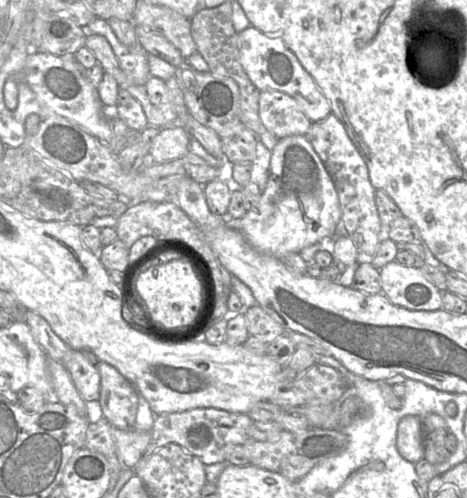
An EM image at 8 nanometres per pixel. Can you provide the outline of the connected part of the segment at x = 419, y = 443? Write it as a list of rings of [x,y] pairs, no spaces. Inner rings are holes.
[[[407,415],[398,423],[396,446],[399,454],[413,464],[424,459],[424,434],[421,419]]]

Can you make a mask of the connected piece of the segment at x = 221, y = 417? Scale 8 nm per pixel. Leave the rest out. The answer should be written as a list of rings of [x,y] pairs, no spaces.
[[[196,408],[184,412],[156,415],[151,430],[151,441],[141,460],[148,459],[156,450],[176,443],[197,456],[205,465],[226,462],[226,455],[234,445],[243,445],[247,430],[254,422],[247,414],[233,413],[216,408]]]

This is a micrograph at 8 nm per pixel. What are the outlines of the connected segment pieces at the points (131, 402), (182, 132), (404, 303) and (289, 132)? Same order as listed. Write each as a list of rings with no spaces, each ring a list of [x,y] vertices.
[[[99,361],[96,365],[100,376],[98,403],[105,418],[114,428],[135,429],[139,393],[115,367]]]
[[[167,125],[160,128],[159,134],[154,139],[149,155],[156,163],[165,163],[181,159],[187,154],[191,136],[185,128]]]
[[[397,261],[379,269],[381,293],[396,306],[410,310],[442,309],[443,292],[427,280],[419,265],[404,266]]]
[[[277,90],[260,91],[259,118],[278,139],[306,135],[312,124],[293,97]]]

